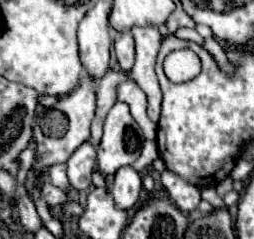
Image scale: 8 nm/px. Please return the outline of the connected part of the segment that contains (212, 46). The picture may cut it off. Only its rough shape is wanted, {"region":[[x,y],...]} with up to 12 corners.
{"region":[[205,39],[203,47],[219,61],[223,71],[231,73],[225,51],[217,39]]}

